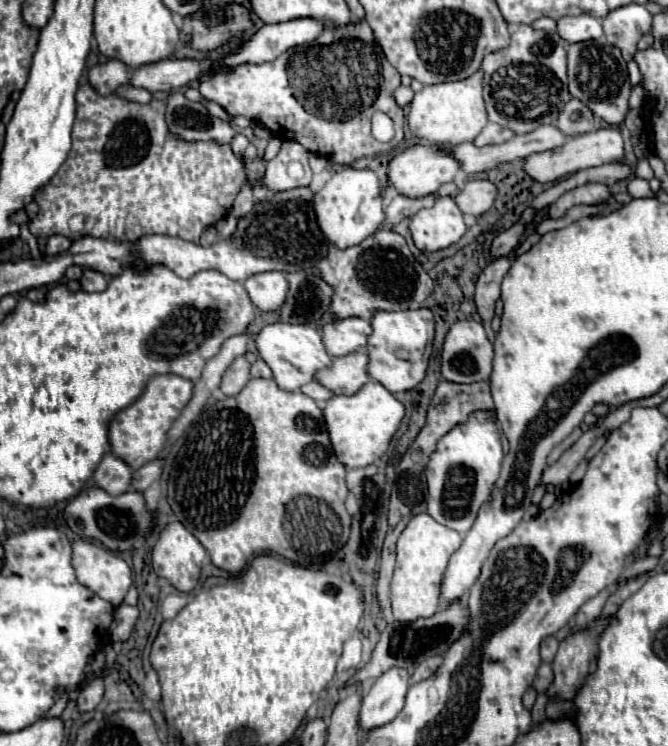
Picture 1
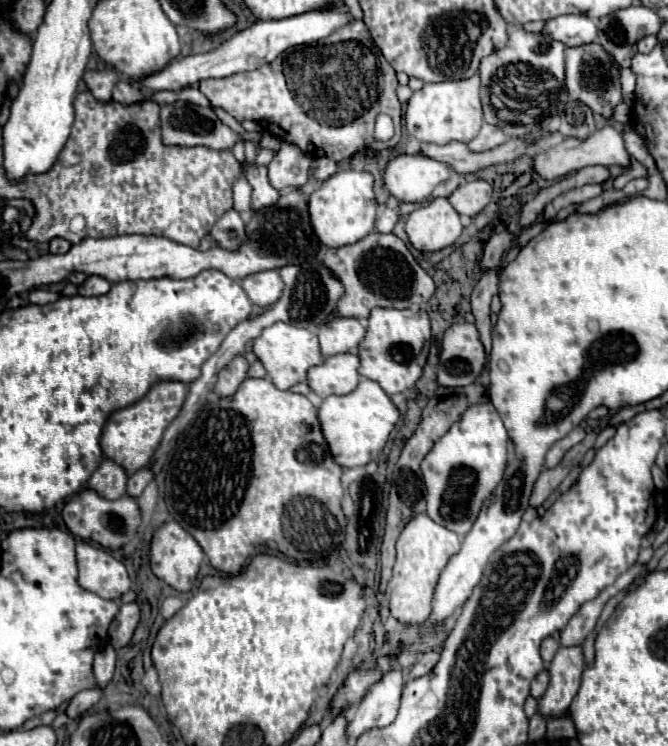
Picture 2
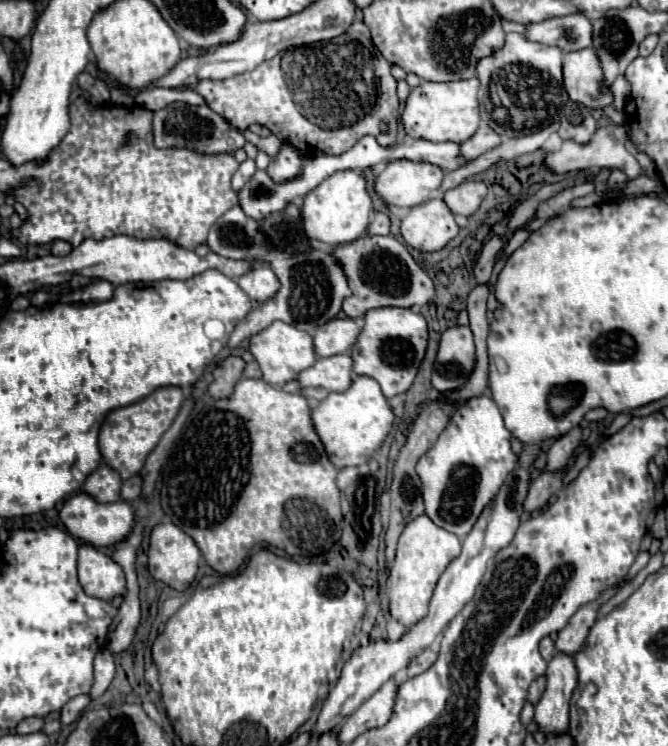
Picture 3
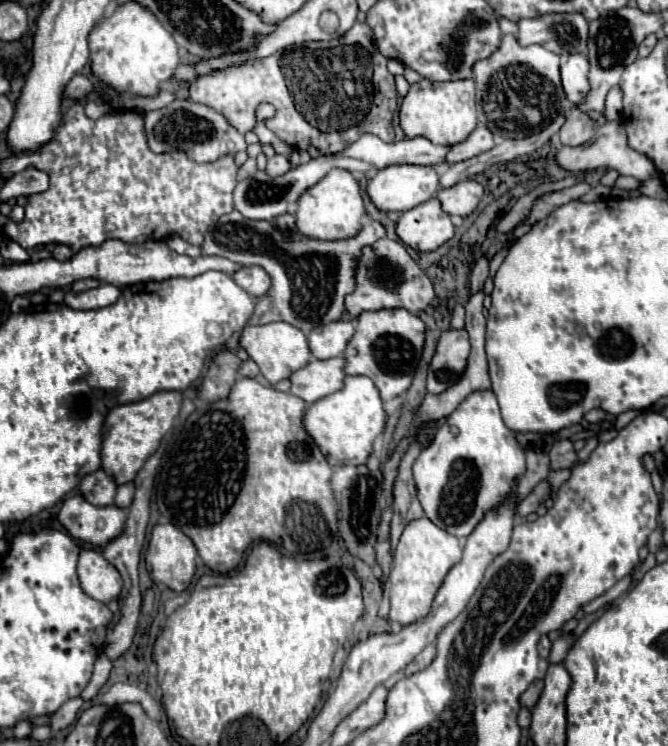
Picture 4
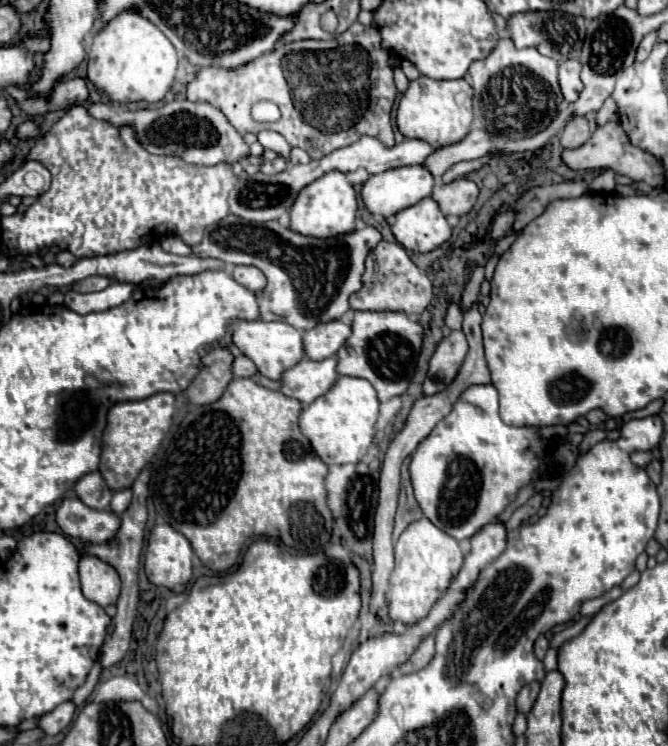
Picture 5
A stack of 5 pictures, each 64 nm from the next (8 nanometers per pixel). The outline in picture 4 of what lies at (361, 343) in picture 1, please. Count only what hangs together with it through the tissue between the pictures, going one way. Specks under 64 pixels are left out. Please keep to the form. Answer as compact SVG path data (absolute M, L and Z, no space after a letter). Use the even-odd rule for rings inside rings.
M336 320L326 326L318 326L308 334L310 350L316 358L326 360L334 356L342 356L346 350L346 342L354 336L354 324L350 320Z

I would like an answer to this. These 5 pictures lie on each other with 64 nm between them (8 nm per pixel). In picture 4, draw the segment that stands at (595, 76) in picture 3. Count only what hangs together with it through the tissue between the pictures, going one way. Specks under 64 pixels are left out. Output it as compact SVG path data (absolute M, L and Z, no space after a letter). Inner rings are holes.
M572 54L564 58L560 70L562 70L562 86L566 98L572 104L580 104L582 98L586 98L586 94L590 92L590 82L586 78L590 66L586 62L586 54Z

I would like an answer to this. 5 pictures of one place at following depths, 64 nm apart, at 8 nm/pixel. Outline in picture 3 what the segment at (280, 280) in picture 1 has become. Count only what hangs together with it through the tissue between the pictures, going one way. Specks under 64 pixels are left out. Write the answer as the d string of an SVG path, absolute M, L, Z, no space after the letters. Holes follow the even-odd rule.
M266 264L254 266L248 274L240 276L236 282L256 302L266 302L266 300L274 298L274 294L278 292L278 286L280 286L276 274Z

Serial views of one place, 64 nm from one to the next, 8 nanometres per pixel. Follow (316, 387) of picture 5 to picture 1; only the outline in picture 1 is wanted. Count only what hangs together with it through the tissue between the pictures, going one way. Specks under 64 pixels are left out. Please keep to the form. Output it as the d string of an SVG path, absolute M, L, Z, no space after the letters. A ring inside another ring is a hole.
M366 350L352 352L348 356L334 358L334 366L326 368L316 374L316 380L326 388L334 390L336 394L352 396L356 394L366 382L370 382L370 374L366 374L368 358Z

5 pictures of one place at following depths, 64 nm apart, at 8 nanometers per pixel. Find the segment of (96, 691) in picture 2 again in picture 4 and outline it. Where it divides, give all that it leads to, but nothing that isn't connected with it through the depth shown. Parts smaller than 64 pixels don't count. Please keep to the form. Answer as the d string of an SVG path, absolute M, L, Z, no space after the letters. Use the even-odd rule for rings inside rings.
M78 696L78 698L72 698L70 702L64 702L54 714L52 714L52 730L62 730L66 726L70 726L74 720L76 720L76 714L78 710L84 706L84 700Z

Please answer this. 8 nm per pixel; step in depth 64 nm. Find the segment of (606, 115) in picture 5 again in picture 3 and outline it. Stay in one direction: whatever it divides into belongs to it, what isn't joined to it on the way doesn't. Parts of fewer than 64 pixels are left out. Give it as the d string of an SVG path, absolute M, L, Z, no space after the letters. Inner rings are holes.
M624 74L614 80L614 84L612 84L612 94L614 94L614 106L616 106L616 108L624 108L626 98L630 96L630 82L626 82Z

